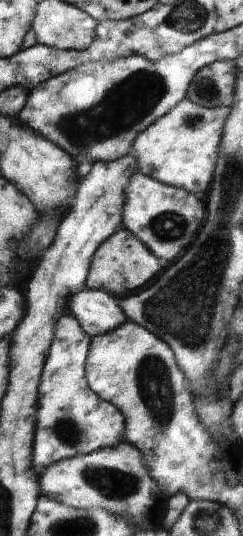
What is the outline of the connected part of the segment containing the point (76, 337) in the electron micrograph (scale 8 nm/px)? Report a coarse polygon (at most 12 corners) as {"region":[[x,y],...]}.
{"region":[[56,323],[41,377],[33,469],[124,441],[89,386],[93,338]]}

